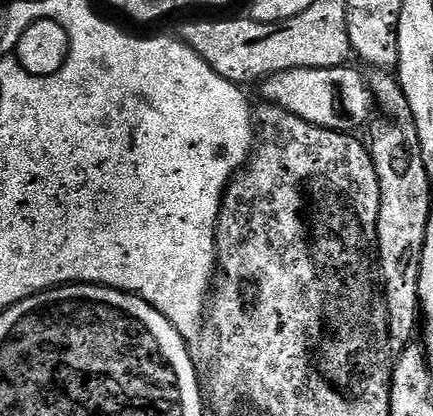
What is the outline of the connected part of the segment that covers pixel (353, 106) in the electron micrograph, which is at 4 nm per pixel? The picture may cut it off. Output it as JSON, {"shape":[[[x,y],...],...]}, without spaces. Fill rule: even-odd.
{"shape":[[[353,66],[283,70],[279,74],[264,77],[259,87],[262,101],[278,104],[283,110],[303,118],[303,122],[336,132],[357,130],[353,128],[360,124],[368,125],[369,115],[375,112],[368,79],[364,75],[360,76]]]}

